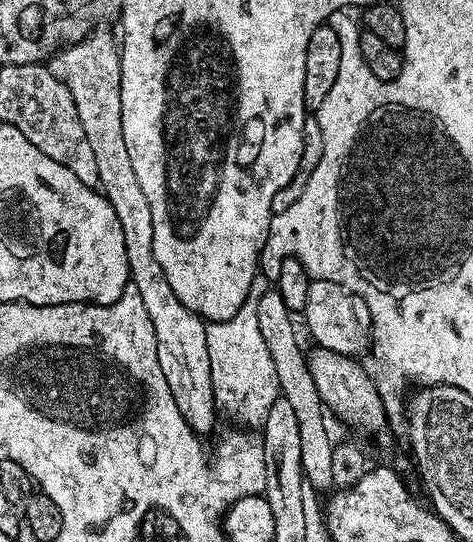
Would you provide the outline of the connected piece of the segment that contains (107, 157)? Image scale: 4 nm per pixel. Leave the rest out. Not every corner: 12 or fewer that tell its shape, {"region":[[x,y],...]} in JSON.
{"region":[[107,30],[52,54],[97,160],[157,364],[191,431],[217,417],[208,323],[153,256],[153,212],[121,128]]}

